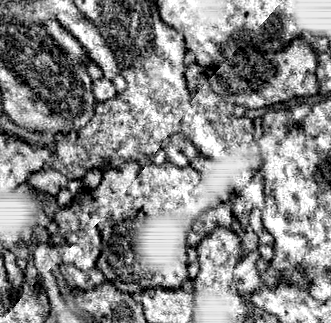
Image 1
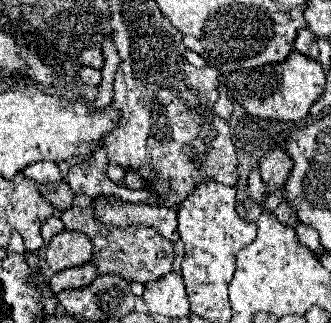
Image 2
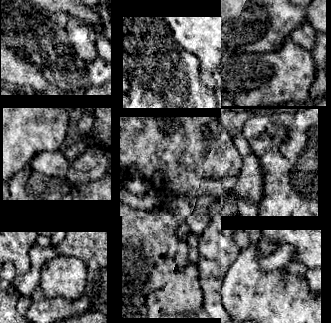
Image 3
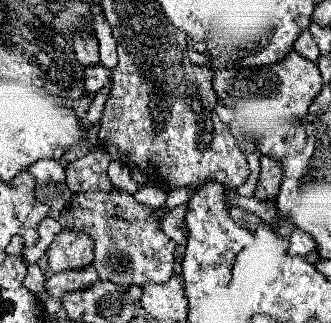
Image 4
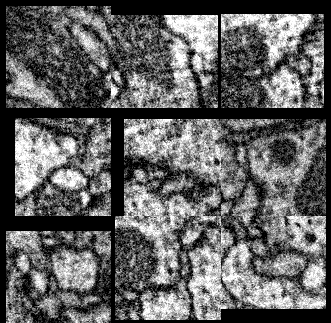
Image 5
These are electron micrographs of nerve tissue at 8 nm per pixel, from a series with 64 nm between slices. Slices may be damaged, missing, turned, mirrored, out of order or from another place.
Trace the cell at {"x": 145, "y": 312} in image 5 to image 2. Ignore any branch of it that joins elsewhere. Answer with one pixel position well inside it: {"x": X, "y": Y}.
{"x": 166, "y": 296}

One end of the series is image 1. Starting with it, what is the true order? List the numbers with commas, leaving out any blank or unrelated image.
1, 5, 3, 4, 2

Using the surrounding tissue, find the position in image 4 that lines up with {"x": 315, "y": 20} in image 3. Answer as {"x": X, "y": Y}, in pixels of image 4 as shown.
{"x": 317, "y": 32}

